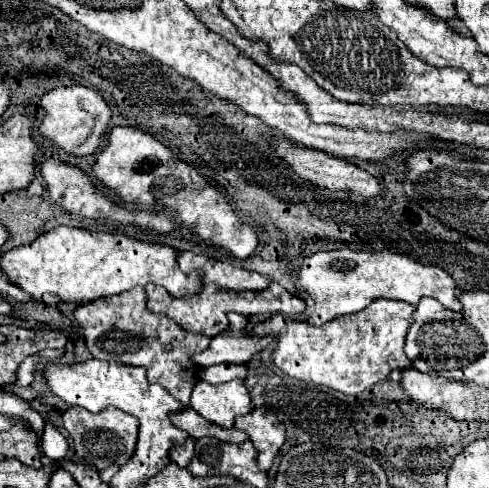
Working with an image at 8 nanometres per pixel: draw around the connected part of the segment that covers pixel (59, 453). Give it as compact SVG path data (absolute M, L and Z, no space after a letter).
M46 424L42 434L42 450L44 450L44 456L48 456L50 460L62 460L68 454L70 446L68 446L68 440L56 430L56 426Z

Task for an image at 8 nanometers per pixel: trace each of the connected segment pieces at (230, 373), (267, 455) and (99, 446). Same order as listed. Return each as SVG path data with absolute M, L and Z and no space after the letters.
M216 364L216 366L208 366L200 370L200 378L210 382L210 384L220 384L220 382L230 382L236 378L246 378L248 370L246 366L234 366L234 364Z
M254 408L250 414L236 418L236 428L248 432L250 440L258 448L260 468L270 470L276 454L286 440L286 430L278 416L268 408Z
M72 406L68 408L64 414L64 428L68 430L72 442L74 442L74 450L76 456L88 464L90 468L96 470L106 470L110 464L126 464L126 460L132 456L134 448L136 448L136 438L138 438L138 420L132 414L126 414L118 408L104 408L98 414L88 412L86 408L80 406Z

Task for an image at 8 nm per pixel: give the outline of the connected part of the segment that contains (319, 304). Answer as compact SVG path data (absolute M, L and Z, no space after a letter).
M332 250L332 252L316 252L314 256L304 258L304 264L298 272L298 280L308 296L316 302L314 326L322 326L336 316L354 314L366 308L376 298L402 300L408 304L418 304L420 298L430 296L438 298L450 310L462 310L458 302L458 284L454 278L438 266L422 264L404 254L392 250L376 250L376 252L354 252L354 250Z

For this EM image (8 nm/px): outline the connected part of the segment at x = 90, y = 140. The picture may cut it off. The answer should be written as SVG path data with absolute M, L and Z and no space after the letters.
M80 84L50 90L46 96L42 96L42 110L44 110L44 120L40 126L42 136L74 156L94 154L98 146L104 142L108 124L112 120L112 110L100 96L100 92L96 88L86 88Z

